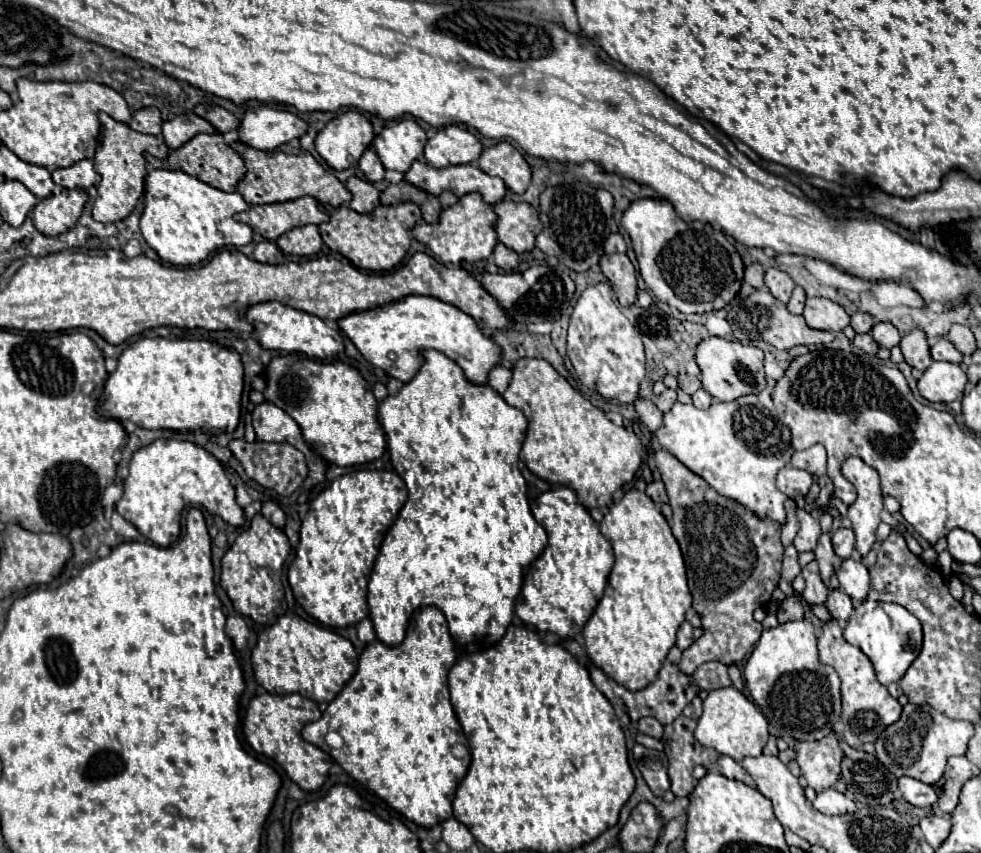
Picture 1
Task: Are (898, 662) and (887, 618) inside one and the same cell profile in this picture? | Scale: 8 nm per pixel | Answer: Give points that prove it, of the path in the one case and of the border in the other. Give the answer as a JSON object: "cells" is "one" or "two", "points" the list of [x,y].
{"cells":"one","points":[[890,640]]}

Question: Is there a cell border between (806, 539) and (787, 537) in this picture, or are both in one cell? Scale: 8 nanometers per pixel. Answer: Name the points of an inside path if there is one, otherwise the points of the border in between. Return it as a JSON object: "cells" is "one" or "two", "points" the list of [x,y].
{"cells":"two","points":[[793,545],[794,538],[796,537],[799,528],[798,519],[795,515],[795,507],[797,507]]}

